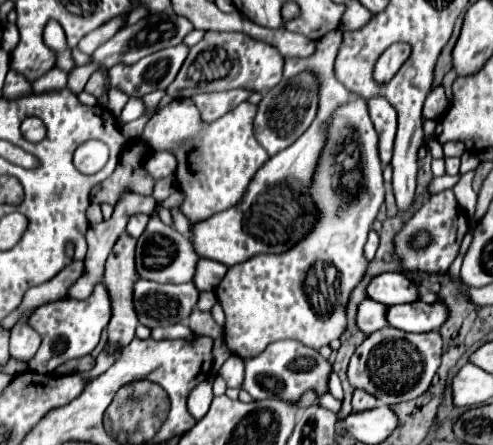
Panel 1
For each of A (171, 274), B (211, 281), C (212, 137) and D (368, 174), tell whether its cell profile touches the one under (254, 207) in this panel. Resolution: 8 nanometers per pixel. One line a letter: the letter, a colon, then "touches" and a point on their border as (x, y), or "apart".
A: touches (194, 249)
B: touches (215, 261)
C: touches (239, 200)
D: touches (309, 193)

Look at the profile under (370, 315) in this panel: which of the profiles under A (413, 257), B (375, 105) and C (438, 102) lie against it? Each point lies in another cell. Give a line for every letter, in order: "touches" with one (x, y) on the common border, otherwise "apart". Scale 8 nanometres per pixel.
A: apart
B: apart
C: apart

